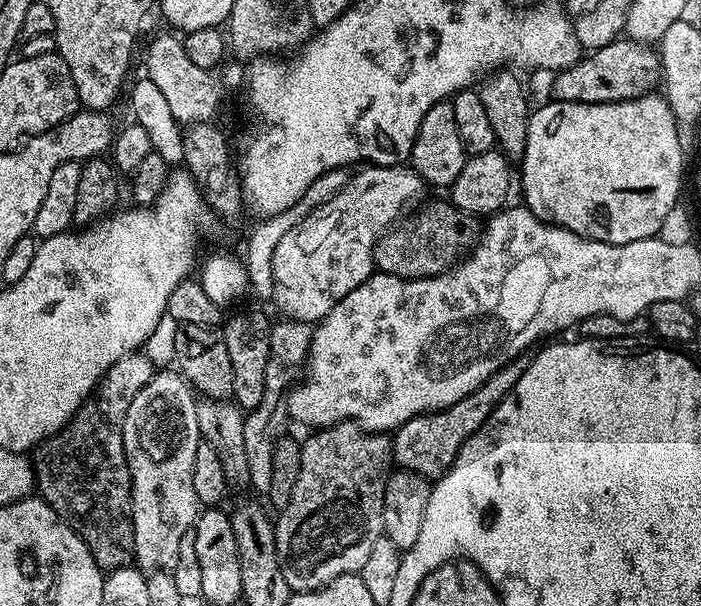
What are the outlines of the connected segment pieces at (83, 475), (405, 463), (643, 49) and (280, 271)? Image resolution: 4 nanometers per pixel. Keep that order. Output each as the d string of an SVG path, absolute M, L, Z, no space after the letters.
M144 354L118 358L72 421L34 452L36 492L86 542L101 570L123 568L134 560L132 479L124 457L124 419L134 394L150 382L154 367Z
M518 359L507 364L502 370L498 370L474 394L462 398L462 402L454 402L454 406L442 409L441 412L428 412L425 416L410 418L401 428L396 429L391 437L392 459L397 469L405 472L413 472L419 476L425 476L429 482L435 482L446 475L450 466L458 458L458 450L467 440L474 435L490 418L490 414L510 394L514 382L522 378L525 361Z
M627 38L614 41L610 46L602 46L597 52L588 52L576 61L570 68L563 68L555 73L552 84L552 96L557 100L574 102L575 104L618 104L627 100L637 100L639 96L646 96L657 91L661 83L660 57L651 47L637 44Z
M364 166L357 176L353 175L343 190L334 194L325 204L313 208L308 215L303 216L295 226L278 242L274 250L274 290L271 303L276 304L281 317L290 320L300 320L303 324L315 325L323 320L330 310L350 290L362 286L374 274L374 246L381 236L389 231L401 219L400 211L404 204L412 199L423 201L426 185L424 179L410 166Z

